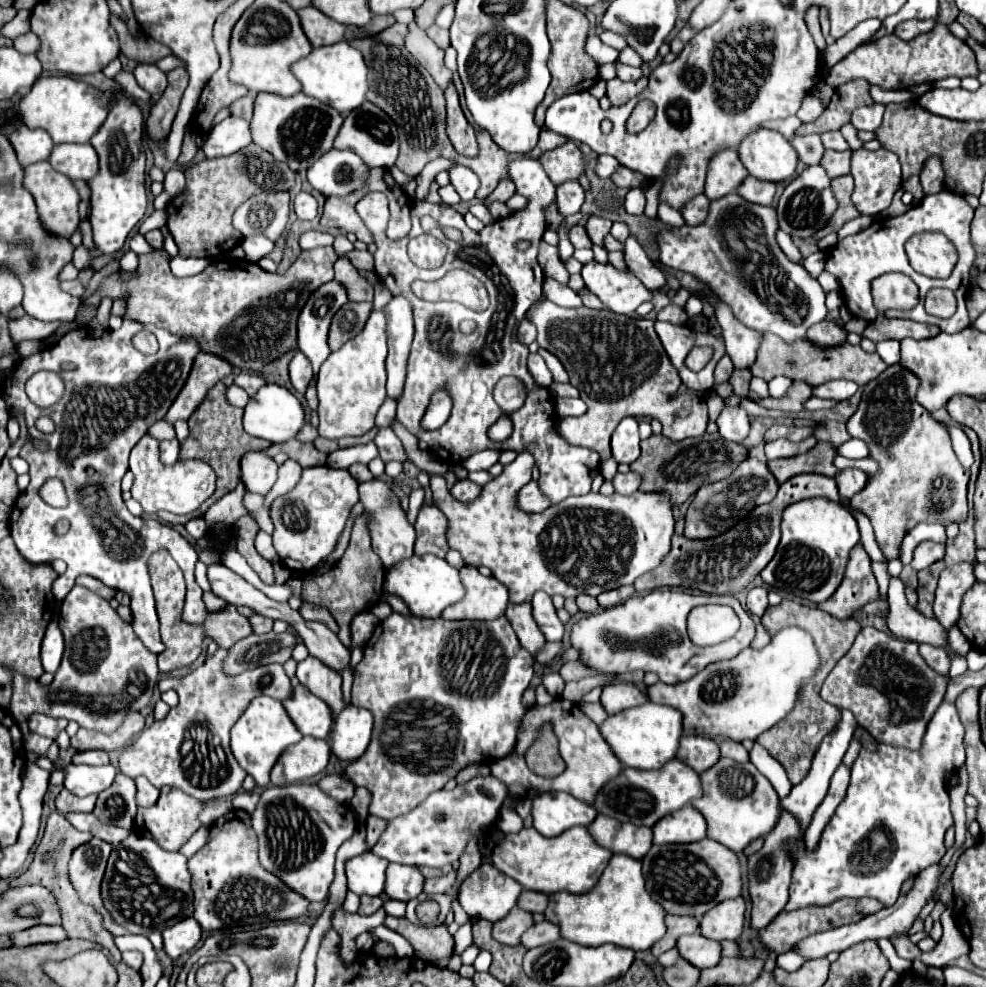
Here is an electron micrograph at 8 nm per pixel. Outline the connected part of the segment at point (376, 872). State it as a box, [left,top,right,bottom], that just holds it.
[345,851,387,895]

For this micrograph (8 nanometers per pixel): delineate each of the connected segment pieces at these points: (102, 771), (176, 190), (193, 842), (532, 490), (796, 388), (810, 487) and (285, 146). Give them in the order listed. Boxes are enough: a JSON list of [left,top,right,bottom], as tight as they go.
[[36,758,117,797],[153,167,185,209],[179,826,209,859],[517,481,551,513],[755,381,813,411],[633,473,839,595],[251,93,343,171]]

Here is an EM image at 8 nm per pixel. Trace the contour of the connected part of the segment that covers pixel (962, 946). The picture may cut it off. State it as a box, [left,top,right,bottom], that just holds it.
[921,909,969,967]

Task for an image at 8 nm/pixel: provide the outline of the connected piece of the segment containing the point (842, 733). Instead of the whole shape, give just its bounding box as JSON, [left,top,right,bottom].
[781,711,857,833]

